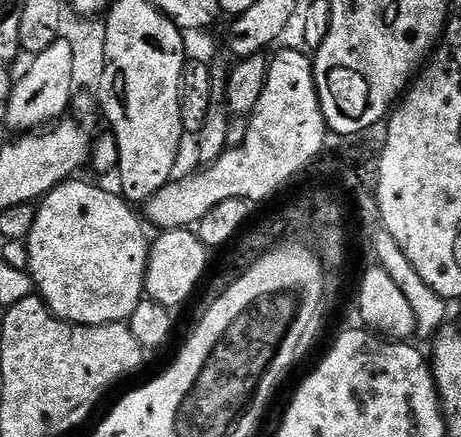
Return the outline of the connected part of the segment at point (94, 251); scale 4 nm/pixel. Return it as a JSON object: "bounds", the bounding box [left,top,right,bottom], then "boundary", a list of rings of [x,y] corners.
{"bounds":[26,177,150,327],"boundary":[[[73,177],[67,183],[58,184],[49,195],[39,200],[36,207],[34,225],[26,240],[26,267],[39,298],[48,304],[48,310],[57,319],[65,323],[82,327],[122,323],[130,319],[145,298],[150,239],[144,236],[145,224],[141,216],[132,212],[135,211],[133,204],[115,190],[112,191],[95,187],[92,183],[83,183],[80,177]]]}

